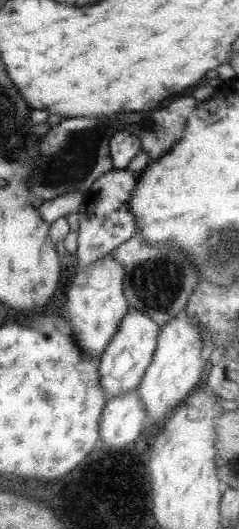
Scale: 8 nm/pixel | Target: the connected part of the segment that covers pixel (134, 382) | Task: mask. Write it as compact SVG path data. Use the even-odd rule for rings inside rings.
M137 308L129 309L115 335L109 340L107 347L99 357L99 383L107 397L114 398L120 393L138 389L143 374L154 356L159 335L160 327L153 319L149 319Z

